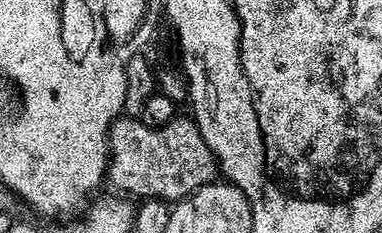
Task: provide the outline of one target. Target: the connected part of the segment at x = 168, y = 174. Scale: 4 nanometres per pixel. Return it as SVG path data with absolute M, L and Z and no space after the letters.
M175 116L163 126L148 126L137 117L126 117L119 117L110 127L108 178L114 181L115 191L135 194L138 200L181 200L215 181L214 173L220 167L193 117Z

